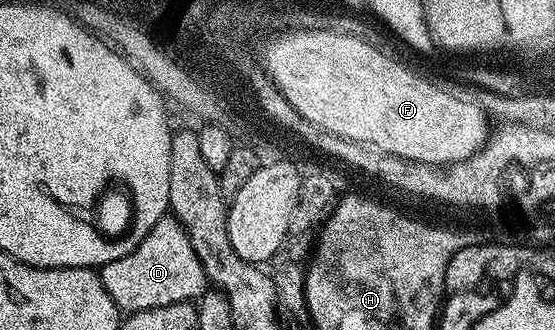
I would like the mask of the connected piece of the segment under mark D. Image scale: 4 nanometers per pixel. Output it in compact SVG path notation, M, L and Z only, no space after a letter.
M167 214L144 234L144 238L124 258L116 258L116 262L102 265L100 275L104 282L104 290L116 302L116 306L126 314L172 306L185 300L194 302L207 291L206 271L196 258L196 250L192 250L190 236L184 226L173 214Z

